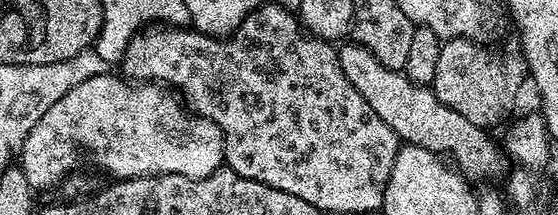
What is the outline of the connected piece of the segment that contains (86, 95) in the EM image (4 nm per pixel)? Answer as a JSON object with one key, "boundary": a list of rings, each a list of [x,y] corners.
{"boundary":[[[110,72],[75,84],[63,100],[55,100],[39,116],[39,122],[23,140],[19,165],[27,184],[41,192],[74,173],[84,154],[91,165],[114,174],[117,180],[152,174],[206,178],[222,169],[225,141],[216,124],[186,109],[172,89],[155,82],[134,84]]]}

